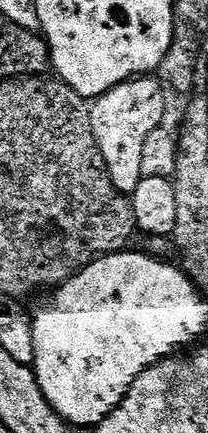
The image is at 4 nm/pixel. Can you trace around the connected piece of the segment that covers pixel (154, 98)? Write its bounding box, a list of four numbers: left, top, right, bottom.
[89,76,167,195]

